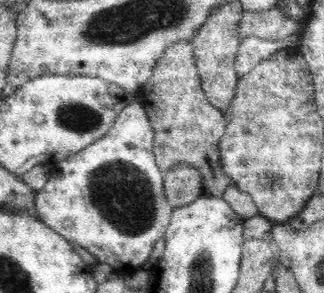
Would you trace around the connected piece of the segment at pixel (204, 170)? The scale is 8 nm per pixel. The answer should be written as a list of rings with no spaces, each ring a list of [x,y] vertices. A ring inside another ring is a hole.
[[[194,39],[176,42],[154,65],[151,78],[139,89],[141,103],[153,126],[153,154],[163,173],[167,173],[176,163],[186,163],[196,167],[204,181],[204,193],[222,197],[231,185],[231,178],[219,162],[220,138],[227,122],[223,111],[218,110],[206,98],[201,79],[196,69]]]

